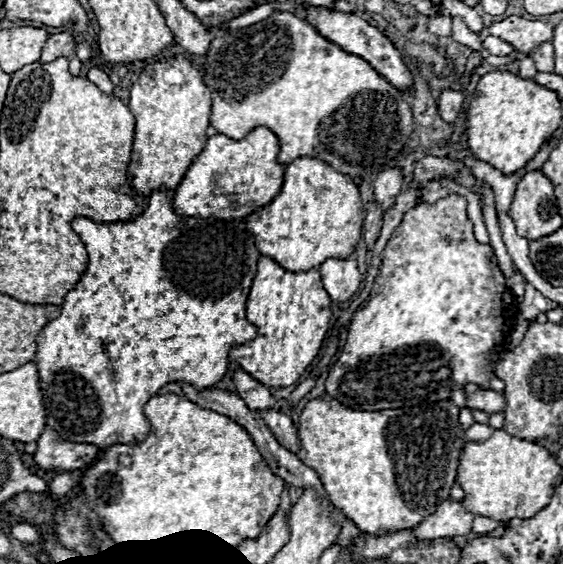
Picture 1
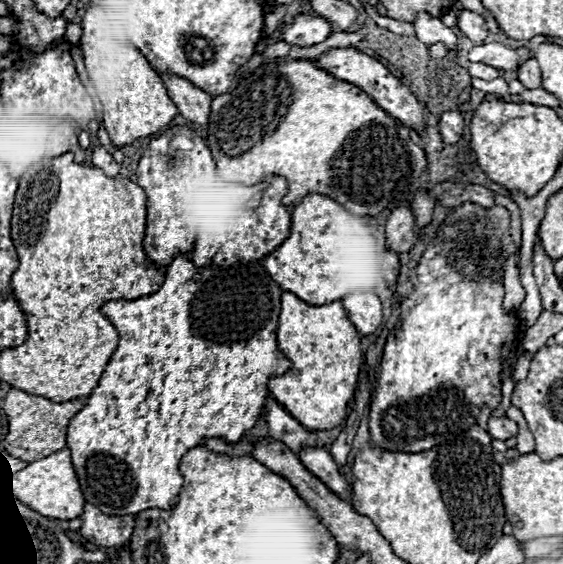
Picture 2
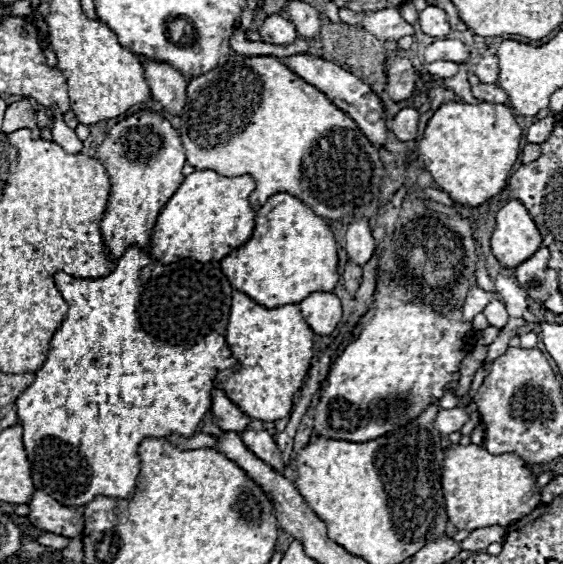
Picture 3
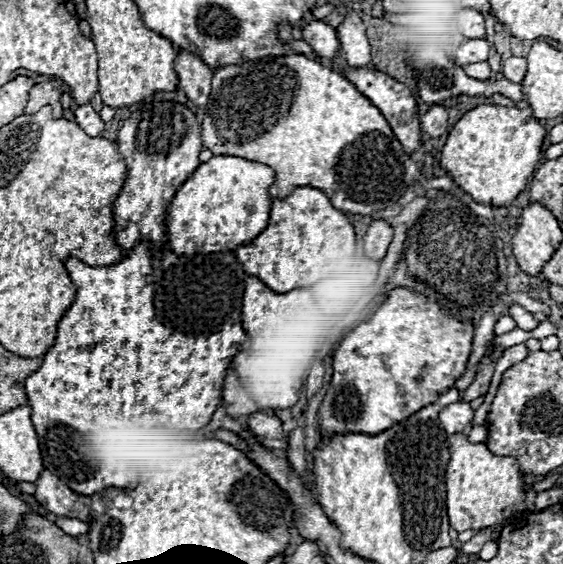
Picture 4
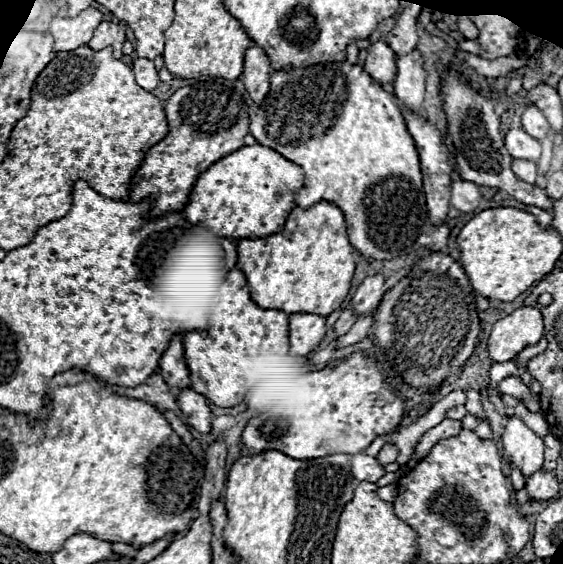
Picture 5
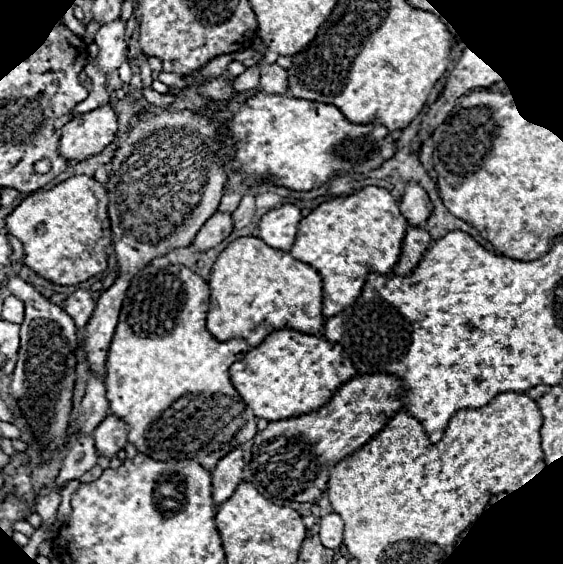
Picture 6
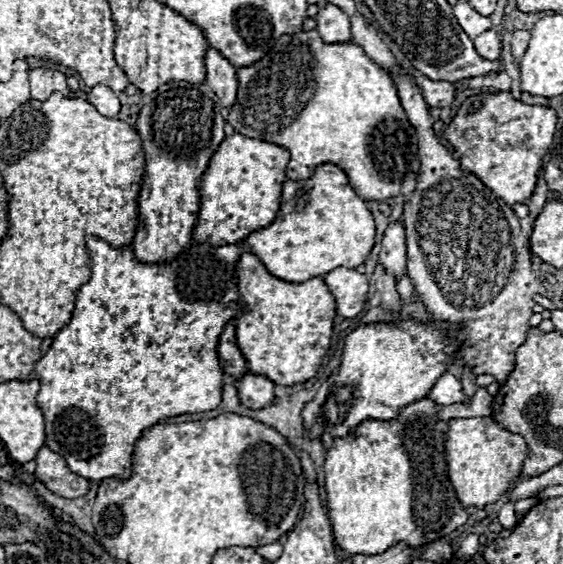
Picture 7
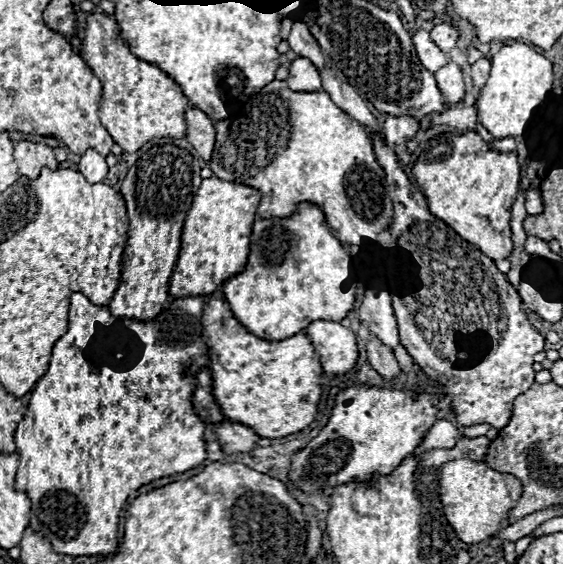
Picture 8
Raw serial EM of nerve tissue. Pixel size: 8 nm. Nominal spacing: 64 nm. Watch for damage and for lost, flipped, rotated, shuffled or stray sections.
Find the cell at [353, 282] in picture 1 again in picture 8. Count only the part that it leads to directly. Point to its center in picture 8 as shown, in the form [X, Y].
[338, 347]

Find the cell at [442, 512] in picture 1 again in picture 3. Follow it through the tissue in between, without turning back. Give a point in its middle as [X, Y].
[442, 551]

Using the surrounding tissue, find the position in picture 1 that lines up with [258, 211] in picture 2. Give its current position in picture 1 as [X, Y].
[252, 166]

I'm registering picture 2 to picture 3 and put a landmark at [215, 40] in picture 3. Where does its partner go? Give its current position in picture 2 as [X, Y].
[243, 58]

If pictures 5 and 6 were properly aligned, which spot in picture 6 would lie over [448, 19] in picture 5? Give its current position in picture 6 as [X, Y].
[30, 465]

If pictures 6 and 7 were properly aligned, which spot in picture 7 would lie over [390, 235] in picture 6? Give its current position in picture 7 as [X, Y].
[259, 357]

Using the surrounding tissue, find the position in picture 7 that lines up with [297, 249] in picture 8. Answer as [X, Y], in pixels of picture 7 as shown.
[323, 208]

